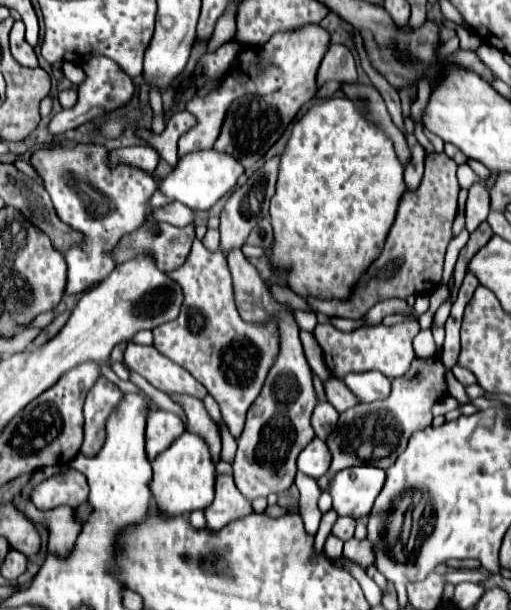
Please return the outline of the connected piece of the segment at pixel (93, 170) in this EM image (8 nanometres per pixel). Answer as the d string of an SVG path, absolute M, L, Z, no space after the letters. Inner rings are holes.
M103 144L43 146L33 152L31 166L43 180L57 216L71 228L85 234L85 242L81 246L73 246L69 248L69 252L65 252L65 260L69 266L65 294L85 292L105 280L115 268L115 262L109 256L113 244L117 244L117 240L125 234L141 228L149 214L153 214L157 222L167 222L171 226L187 226L195 220L193 210L183 206L181 202L169 202L163 208L149 212L151 196L159 190L153 176L127 164L111 166L109 150Z

